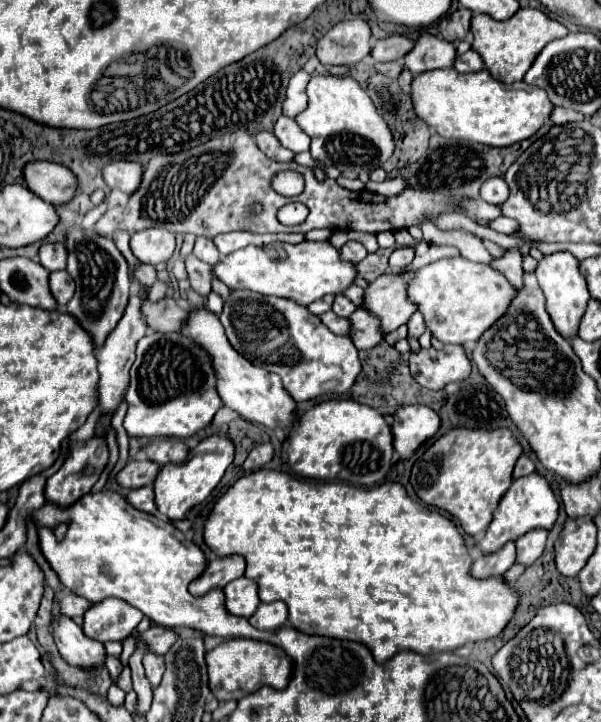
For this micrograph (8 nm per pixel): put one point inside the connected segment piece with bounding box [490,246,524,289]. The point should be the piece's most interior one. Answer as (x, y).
(511, 264)

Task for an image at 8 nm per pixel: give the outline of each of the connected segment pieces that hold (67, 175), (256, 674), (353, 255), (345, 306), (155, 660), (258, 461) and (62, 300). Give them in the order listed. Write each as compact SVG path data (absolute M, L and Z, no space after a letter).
M50 161L26 163L24 181L32 193L36 193L38 197L42 197L52 205L68 203L78 189L74 173L68 167Z
M230 639L226 643L220 643L206 653L206 665L210 675L210 691L220 703L238 701L262 685L284 689L292 673L292 659L284 653L284 649L254 639Z
M348 241L341 249L340 249L340 258L344 261L362 261L364 257L366 257L366 249L364 249L364 245L362 243L358 243L358 241Z
M336 295L336 299L334 299L334 307L332 307L332 311L336 313L336 315L340 315L340 317L350 317L354 311L356 311L356 305L346 297L346 295Z
M148 653L144 655L142 663L146 669L146 679L152 683L152 687L158 687L162 681L162 673L164 673L164 659L154 653Z
M264 443L264 445L256 445L250 455L246 457L244 461L244 471L256 471L256 469L262 469L266 463L270 463L272 459L272 445L270 443Z
M66 271L50 273L50 291L52 291L52 297L56 299L56 303L60 307L64 307L72 299L72 295L74 295L74 281L72 281L72 277L68 277Z

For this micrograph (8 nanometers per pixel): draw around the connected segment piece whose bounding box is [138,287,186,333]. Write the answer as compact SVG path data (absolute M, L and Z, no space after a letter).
M146 287L138 291L138 297L142 299L142 317L146 319L152 331L164 333L164 331L176 331L182 327L182 321L186 319L186 311L178 307L174 299L164 297L160 301L150 301Z

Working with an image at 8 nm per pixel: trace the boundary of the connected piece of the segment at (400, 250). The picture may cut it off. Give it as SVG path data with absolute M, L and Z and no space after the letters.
M396 247L390 255L390 269L404 269L414 259L414 247Z

